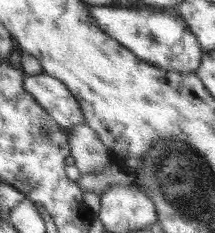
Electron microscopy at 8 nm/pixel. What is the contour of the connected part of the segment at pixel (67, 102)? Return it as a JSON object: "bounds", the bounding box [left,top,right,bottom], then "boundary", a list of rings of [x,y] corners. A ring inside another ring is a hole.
{"bounds":[23,73,84,135],"boundary":[[[47,73],[26,74],[23,88],[54,118],[57,125],[68,135],[68,130],[84,123],[84,117],[71,91],[54,76]]]}

